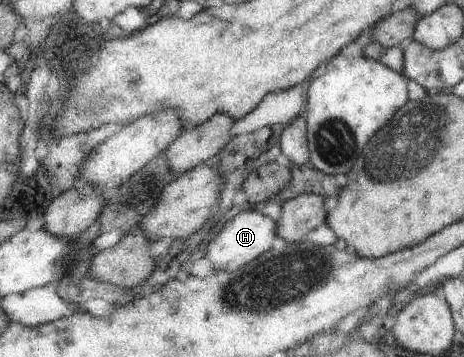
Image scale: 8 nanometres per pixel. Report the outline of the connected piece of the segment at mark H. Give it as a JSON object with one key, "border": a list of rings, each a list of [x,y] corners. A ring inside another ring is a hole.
{"border":[[[257,210],[242,211],[231,221],[227,221],[223,229],[211,235],[211,239],[205,245],[203,259],[213,267],[215,272],[235,271],[271,249],[271,241],[277,235],[277,226],[278,221],[273,221]]]}

